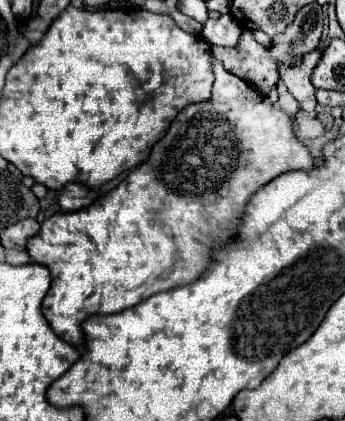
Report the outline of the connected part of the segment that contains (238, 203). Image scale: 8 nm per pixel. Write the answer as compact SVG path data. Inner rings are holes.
M205 44L215 72L211 100L183 108L171 122L167 134L151 148L149 158L131 170L115 190L83 210L47 218L41 224L41 232L27 242L31 260L47 266L53 278L43 300L43 314L53 332L73 346L85 346L81 324L89 316L123 312L159 292L191 284L203 274L211 258L207 254L213 254L213 250L207 250L201 242L199 246L183 246L197 244L191 234L181 238L183 242L179 242L179 248L183 250L177 250L177 238L181 232L217 232L217 242L227 244L235 238L233 232L239 228L245 206L259 188L289 170L311 170L315 166L311 152L293 134L293 116L281 112L267 96L253 90L239 76L227 72L223 64L215 60L211 44Z

